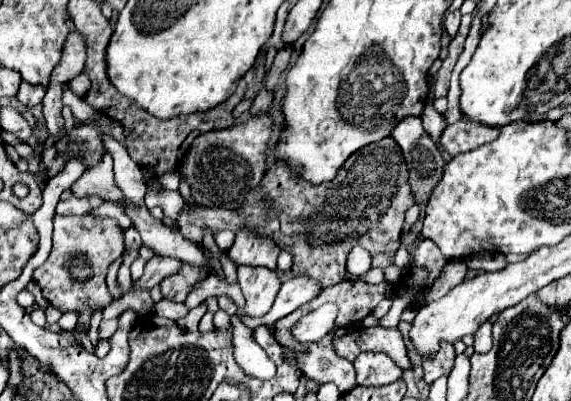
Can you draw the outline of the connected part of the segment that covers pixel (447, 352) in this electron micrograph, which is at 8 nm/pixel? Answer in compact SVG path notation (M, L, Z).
M444 342L434 360L424 360L424 382L432 384L440 376L448 376L454 368L454 348Z

